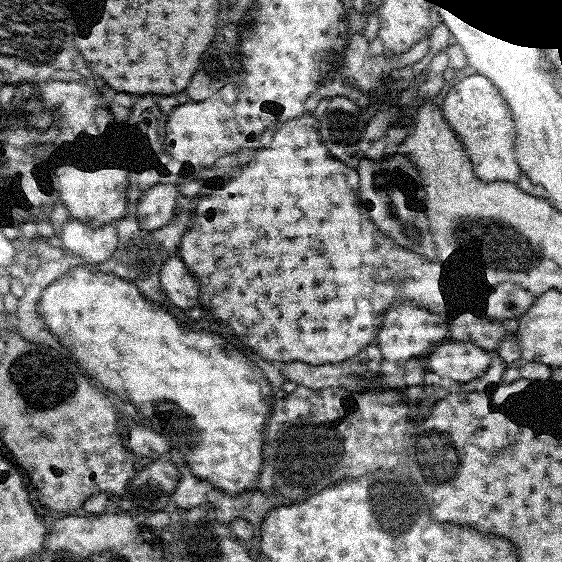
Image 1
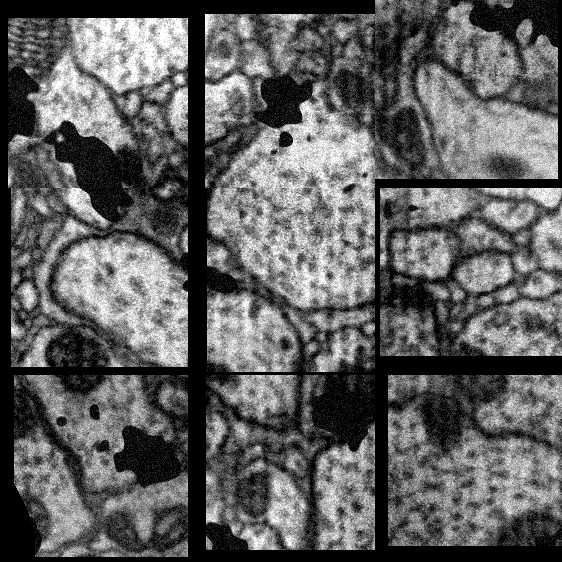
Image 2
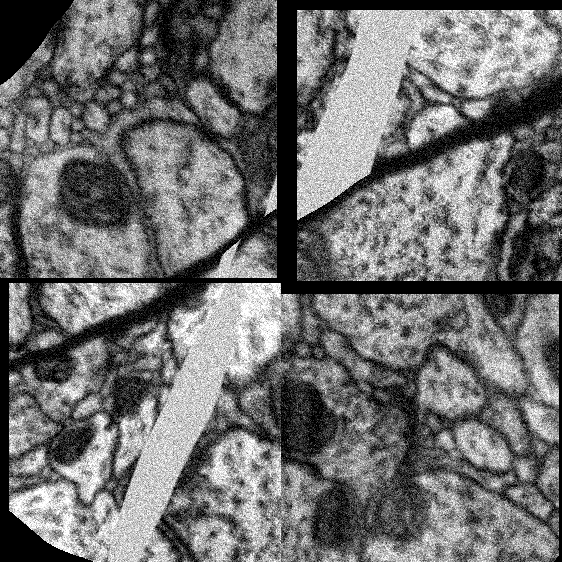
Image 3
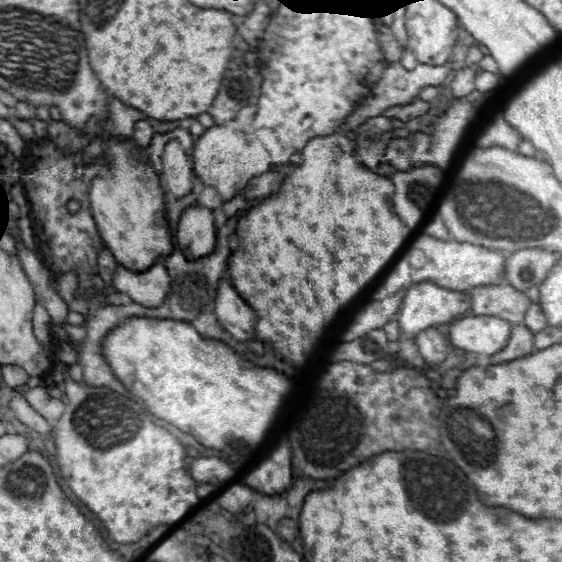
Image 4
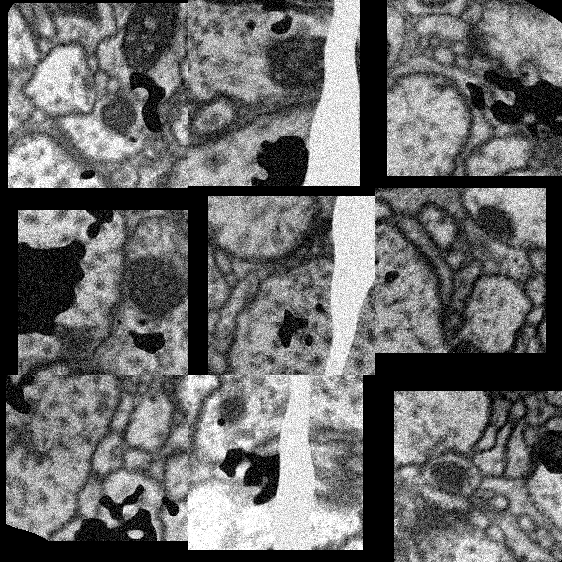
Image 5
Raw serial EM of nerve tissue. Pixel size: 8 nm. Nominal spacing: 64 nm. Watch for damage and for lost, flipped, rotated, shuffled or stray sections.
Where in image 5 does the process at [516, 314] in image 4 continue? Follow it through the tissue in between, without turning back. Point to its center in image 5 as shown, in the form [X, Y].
[187, 434]

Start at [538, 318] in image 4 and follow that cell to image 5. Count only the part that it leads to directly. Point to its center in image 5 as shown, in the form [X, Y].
[136, 459]

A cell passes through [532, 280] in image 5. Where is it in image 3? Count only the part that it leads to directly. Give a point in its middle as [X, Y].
[433, 95]

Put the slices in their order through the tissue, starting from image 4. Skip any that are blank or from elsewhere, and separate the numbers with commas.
4, 1, 3, 2, 5

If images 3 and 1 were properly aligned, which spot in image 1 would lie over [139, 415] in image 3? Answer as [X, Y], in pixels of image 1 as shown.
[222, 551]

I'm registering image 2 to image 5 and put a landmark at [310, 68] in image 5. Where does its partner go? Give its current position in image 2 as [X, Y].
[77, 355]

